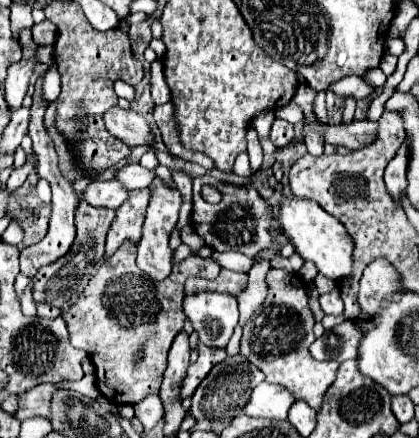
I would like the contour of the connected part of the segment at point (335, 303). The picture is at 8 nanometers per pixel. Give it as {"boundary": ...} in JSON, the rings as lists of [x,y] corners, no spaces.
{"boundary":[[[337,288],[333,292],[329,292],[329,294],[319,296],[319,302],[321,302],[321,308],[323,308],[325,314],[343,316],[343,302],[341,302],[341,294],[339,294]]]}

